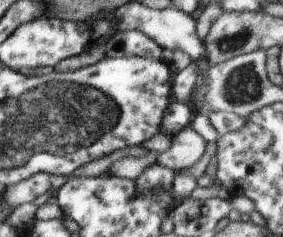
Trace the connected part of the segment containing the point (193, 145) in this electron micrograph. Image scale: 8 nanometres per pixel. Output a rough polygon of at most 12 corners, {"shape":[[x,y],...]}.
{"shape":[[192,127],[173,136],[157,163],[175,172],[190,168],[206,143]]}

